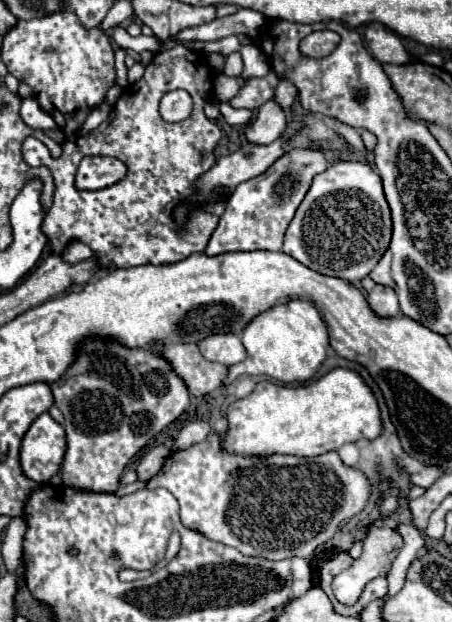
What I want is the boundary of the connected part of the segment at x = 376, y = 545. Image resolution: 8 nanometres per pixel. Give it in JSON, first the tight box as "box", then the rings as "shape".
{"box":[331,526,403,606],"shape":[[[371,526],[363,542],[361,558],[357,558],[349,570],[341,572],[333,580],[331,588],[335,598],[347,606],[355,604],[371,578],[387,576],[401,546],[403,538],[395,530]]]}

